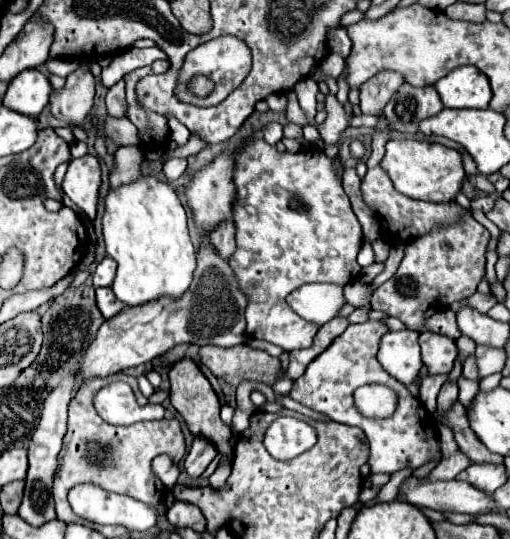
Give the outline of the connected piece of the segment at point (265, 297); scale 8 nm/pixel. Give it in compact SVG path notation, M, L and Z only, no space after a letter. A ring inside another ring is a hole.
M251 138L251 142L235 154L233 182L237 186L237 198L233 204L237 250L229 258L229 266L233 268L241 290L249 296L249 306L245 310L247 336L267 340L283 350L309 348L319 326L301 320L301 316L289 308L285 298L307 282L331 282L345 286L357 280L362 269L357 262L357 250L361 250L363 244L361 224L353 214L341 180L335 176L333 160L317 150L297 154L277 152L277 148L267 144L263 138Z

